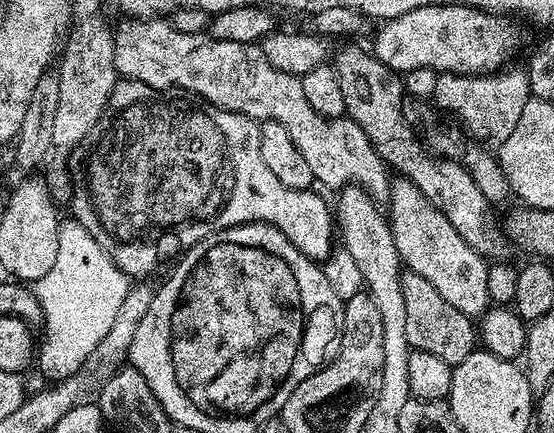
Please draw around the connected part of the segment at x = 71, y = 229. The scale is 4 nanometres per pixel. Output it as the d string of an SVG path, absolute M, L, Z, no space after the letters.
M70 221L57 231L59 244L57 245L56 263L43 277L33 283L33 290L37 301L43 310L42 326L47 327L47 336L43 345L37 349L37 367L47 381L58 381L71 376L78 376L83 366L88 366L91 355L100 345L102 338L113 328L113 321L117 318L121 303L129 288L128 272L120 269L114 261L97 245L97 241L78 221Z

